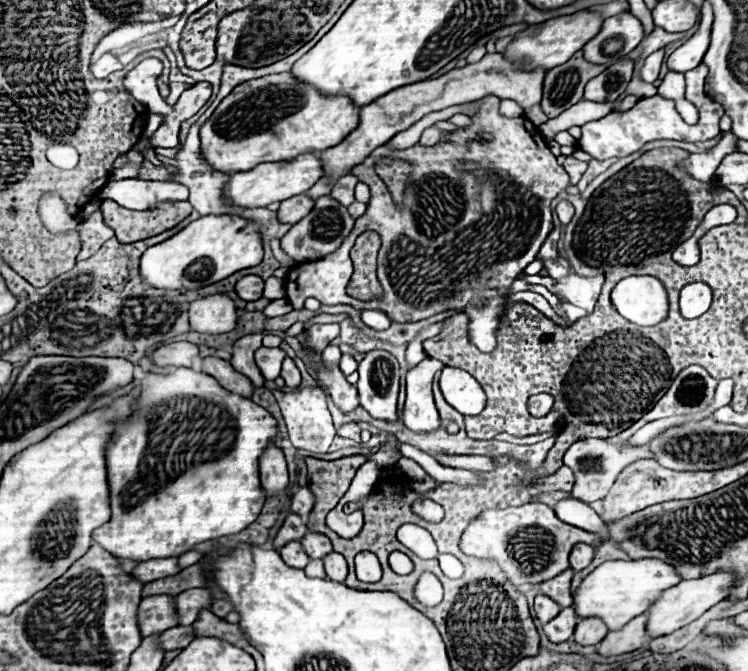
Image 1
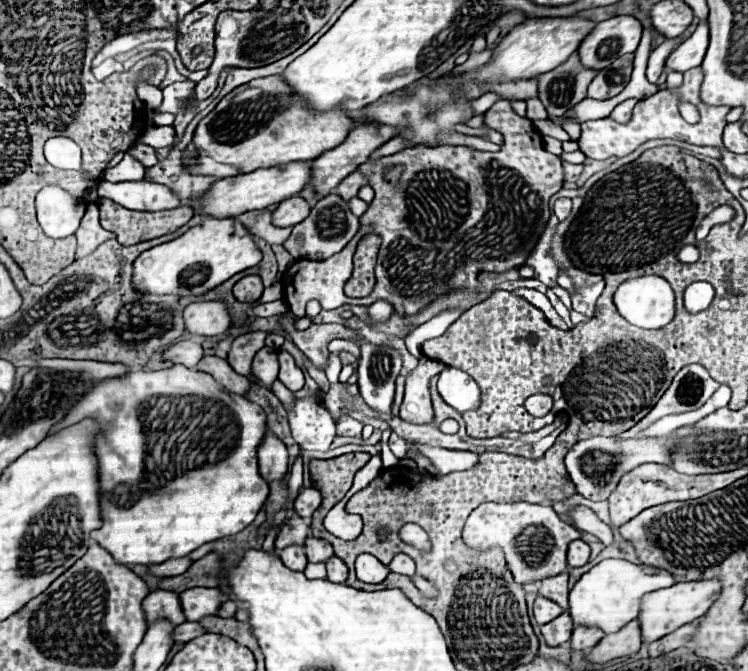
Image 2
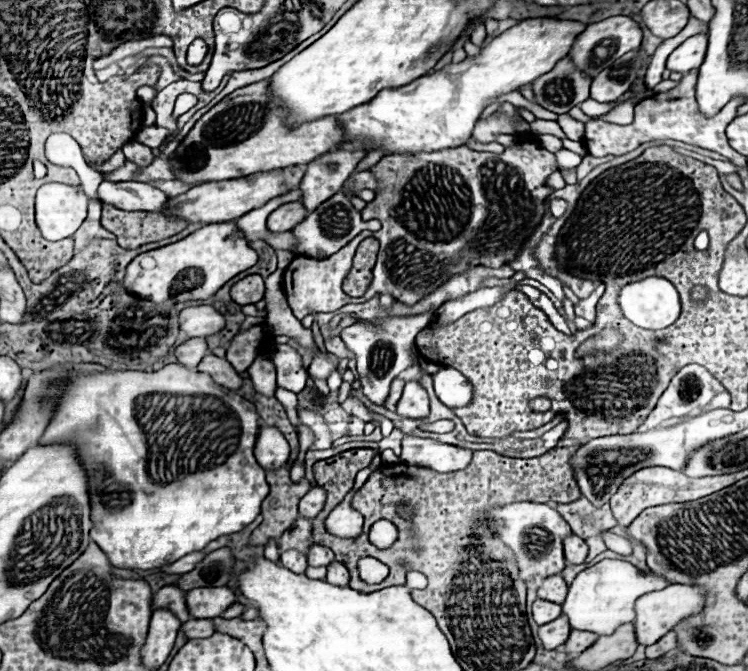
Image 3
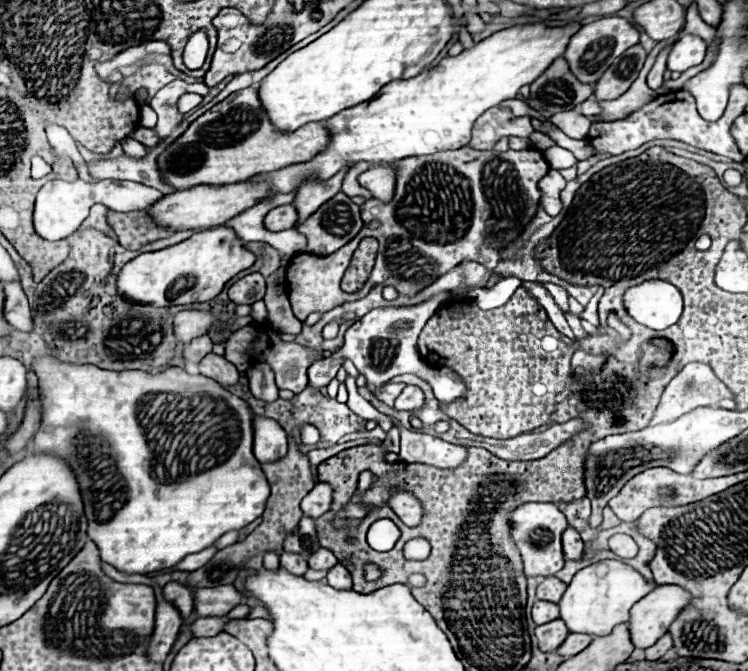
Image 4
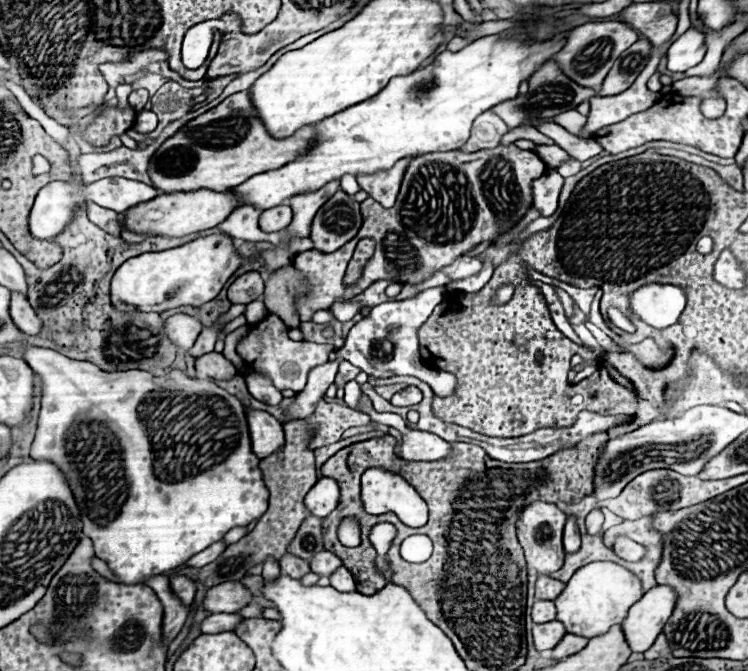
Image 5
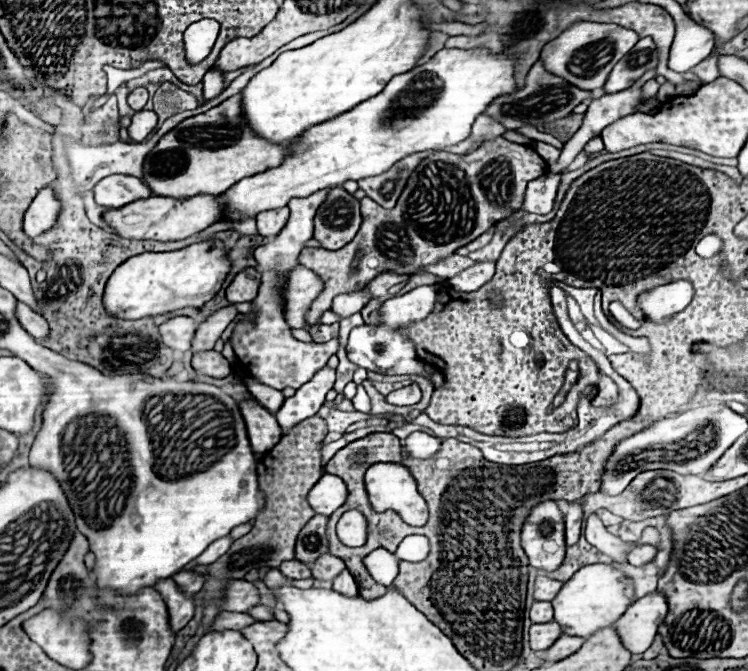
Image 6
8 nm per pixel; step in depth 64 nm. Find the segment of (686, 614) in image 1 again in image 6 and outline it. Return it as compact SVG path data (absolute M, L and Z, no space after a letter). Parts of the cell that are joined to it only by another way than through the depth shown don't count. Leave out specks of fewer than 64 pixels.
M652 592L636 600L616 622L616 634L630 654L642 654L658 634L658 626L668 614L666 596Z

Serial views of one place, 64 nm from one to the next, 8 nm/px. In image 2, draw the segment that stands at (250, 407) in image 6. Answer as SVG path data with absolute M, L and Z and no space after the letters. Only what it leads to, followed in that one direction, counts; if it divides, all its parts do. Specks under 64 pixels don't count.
M266 430L264 440L258 446L258 464L266 482L280 480L286 476L286 468L288 468L286 444L270 430Z

